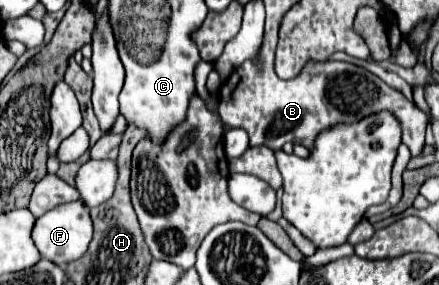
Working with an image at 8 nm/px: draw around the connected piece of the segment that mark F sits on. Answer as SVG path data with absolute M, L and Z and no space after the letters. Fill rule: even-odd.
M83 200L61 204L61 206L49 210L49 214L43 214L41 218L37 218L35 228L33 228L33 240L35 240L37 248L41 250L41 256L49 258L57 266L65 266L77 258L81 258L87 252L91 238L93 238L93 222L91 222L89 210Z

